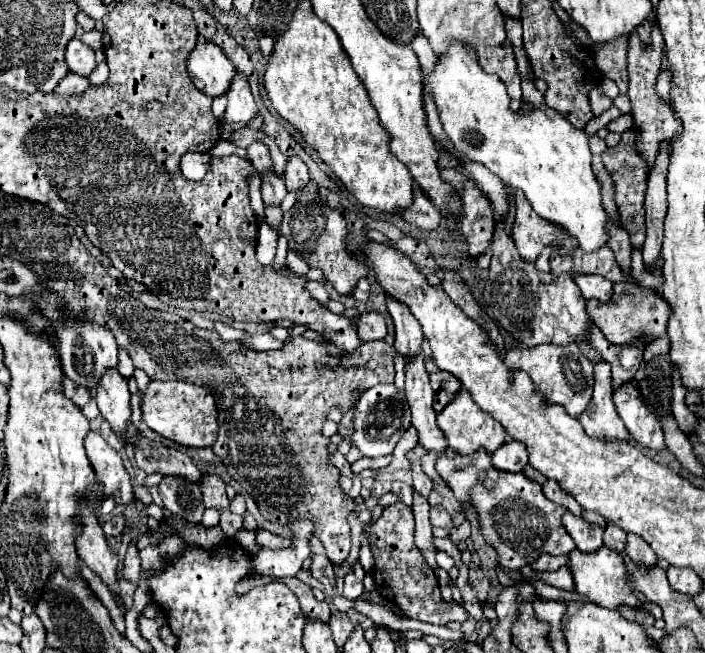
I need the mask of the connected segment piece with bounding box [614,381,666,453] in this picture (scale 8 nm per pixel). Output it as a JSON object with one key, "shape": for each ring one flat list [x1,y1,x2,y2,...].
{"shape":[[630,381,630,385,624,385,614,393,614,405,626,429,638,443,656,453,664,451,666,445,664,445,662,425,658,417,652,415,648,405,640,399,636,381]]}

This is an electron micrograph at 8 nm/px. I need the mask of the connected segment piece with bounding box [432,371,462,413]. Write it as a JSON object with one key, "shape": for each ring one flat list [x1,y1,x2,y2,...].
{"shape":[[438,371,436,375,442,375,442,379,440,377,436,379,432,375,432,389,438,393,438,399,434,399,434,411,440,413,444,409,444,405,448,405,448,401,452,401,452,397,456,397,456,393,462,389,462,385,454,375,450,375,446,371,442,371,442,373]]}

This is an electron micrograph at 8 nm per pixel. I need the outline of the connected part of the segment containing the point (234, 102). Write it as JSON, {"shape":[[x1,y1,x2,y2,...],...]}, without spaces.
{"shape":[[238,73,234,77,232,89,226,93,226,97,228,97,228,107,226,107,224,121,238,121,248,125,258,115,258,107,254,103,254,97,250,93,250,87,244,75]]}

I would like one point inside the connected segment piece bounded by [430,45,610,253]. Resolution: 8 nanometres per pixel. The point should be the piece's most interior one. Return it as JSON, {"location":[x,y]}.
{"location":[539,152]}

